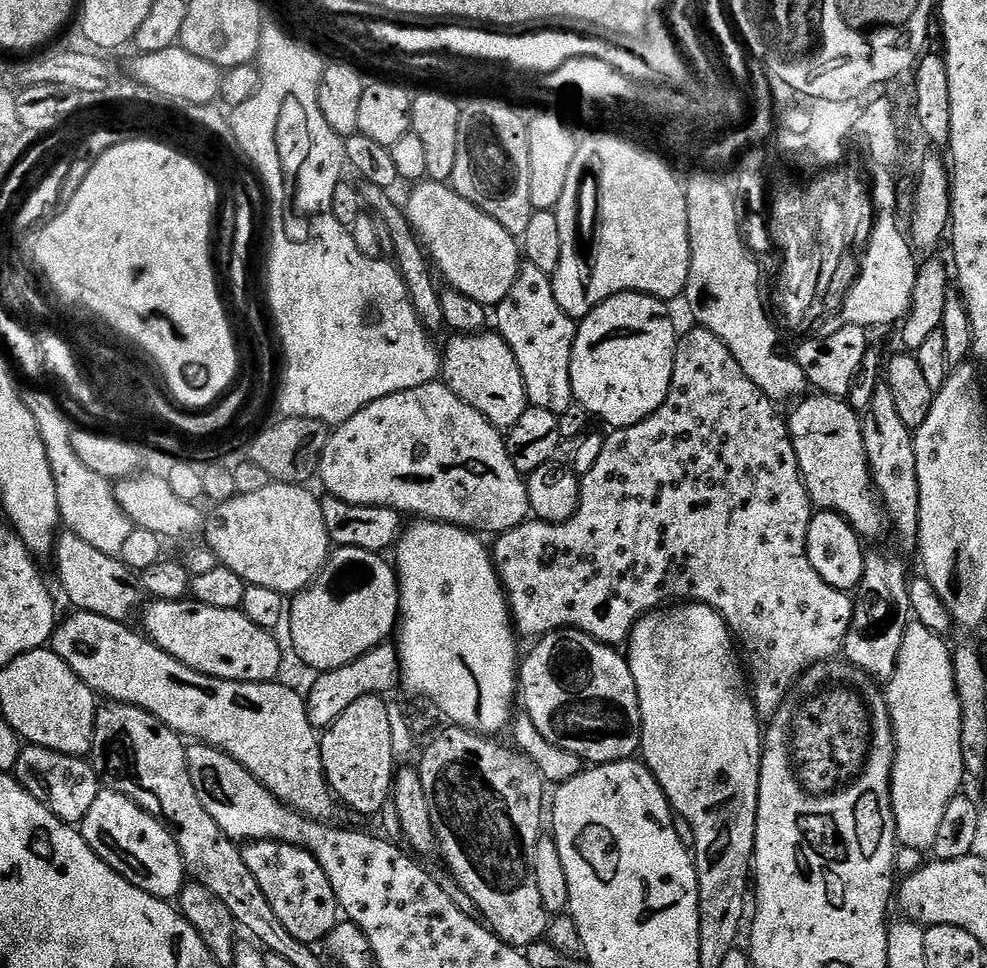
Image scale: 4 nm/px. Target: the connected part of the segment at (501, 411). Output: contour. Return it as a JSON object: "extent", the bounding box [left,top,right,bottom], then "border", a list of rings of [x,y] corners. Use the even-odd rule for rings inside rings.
{"extent":[442,334,525,430],"border":[[[456,334],[451,338],[448,349],[442,352],[442,376],[454,394],[458,394],[467,404],[473,404],[477,410],[483,412],[495,428],[511,430],[516,425],[518,408],[515,404],[525,403],[524,373],[520,370],[520,364],[516,361],[515,354],[505,350],[506,345],[499,335],[493,334]]]}

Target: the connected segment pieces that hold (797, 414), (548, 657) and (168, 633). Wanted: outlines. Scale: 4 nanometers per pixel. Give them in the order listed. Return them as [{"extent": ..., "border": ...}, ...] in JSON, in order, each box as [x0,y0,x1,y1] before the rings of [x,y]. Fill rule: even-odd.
[{"extent":[787,394,886,541],"border":[[[815,394],[801,399],[800,404],[787,417],[788,435],[792,437],[792,445],[800,463],[800,474],[804,477],[804,485],[808,487],[813,505],[820,510],[831,510],[844,517],[852,525],[857,536],[865,541],[880,536],[886,528],[886,513],[872,487],[872,473],[868,471],[868,455],[864,449],[864,430],[857,409],[851,403],[842,401],[832,394]]]},{"extent":[518,628,642,765],"border":[[[579,628],[549,632],[533,644],[518,668],[518,700],[538,726],[538,734],[554,747],[595,765],[633,759],[642,748],[642,725],[627,659]]]},{"extent":[144,599,284,684],"border":[[[153,599],[148,609],[145,607],[144,628],[149,640],[170,654],[187,668],[201,672],[203,676],[212,676],[215,680],[237,680],[243,684],[267,684],[275,681],[280,672],[280,663],[284,656],[280,653],[280,644],[275,640],[273,633],[267,628],[258,626],[246,618],[242,610],[218,610],[214,606],[198,604],[191,599],[159,600]]]}]

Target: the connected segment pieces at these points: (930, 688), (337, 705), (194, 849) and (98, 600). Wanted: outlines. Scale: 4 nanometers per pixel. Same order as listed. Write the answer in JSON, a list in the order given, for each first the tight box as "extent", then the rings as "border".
[{"extent":[887,622,966,849],"border":[[[909,622],[906,626],[906,634],[902,638],[902,646],[898,654],[896,669],[892,679],[887,681],[888,688],[888,716],[893,736],[896,737],[896,761],[892,764],[892,813],[896,819],[896,839],[901,845],[908,848],[931,849],[932,843],[938,838],[938,826],[942,826],[942,814],[946,814],[946,806],[958,795],[956,788],[963,780],[966,780],[966,769],[962,758],[962,710],[960,709],[960,699],[956,693],[956,683],[954,682],[954,666],[952,665],[953,649],[948,649],[947,639],[937,635],[918,622]]]},{"extent":[306,642,400,730],"border":[[[385,642],[379,648],[372,648],[362,658],[342,666],[338,670],[321,672],[315,678],[312,689],[306,692],[306,703],[308,705],[308,720],[312,727],[317,730],[326,730],[353,702],[358,698],[385,694],[398,684],[398,673],[400,671],[400,658],[395,647]]]},{"extent":[94,702,286,950],"border":[[[119,702],[105,705],[96,716],[94,756],[104,760],[104,768],[112,779],[111,787],[130,797],[142,811],[149,812],[167,825],[192,875],[189,877],[213,892],[228,907],[237,925],[244,927],[245,924],[257,941],[265,940],[272,950],[279,949],[276,947],[280,939],[285,939],[286,933],[278,926],[272,906],[262,894],[254,874],[250,874],[243,851],[216,825],[209,805],[200,801],[192,785],[192,776],[188,773],[185,741],[145,708]]]},{"extent":[55,530,141,618],"border":[[[70,530],[55,541],[55,556],[60,584],[64,587],[69,602],[73,604],[73,609],[93,612],[99,616],[128,618],[124,616],[130,615],[136,607],[141,607],[141,589],[136,584],[132,585],[132,576],[123,564],[123,559],[102,554],[102,550],[94,550],[94,546],[90,546],[81,536],[75,536]]]}]

